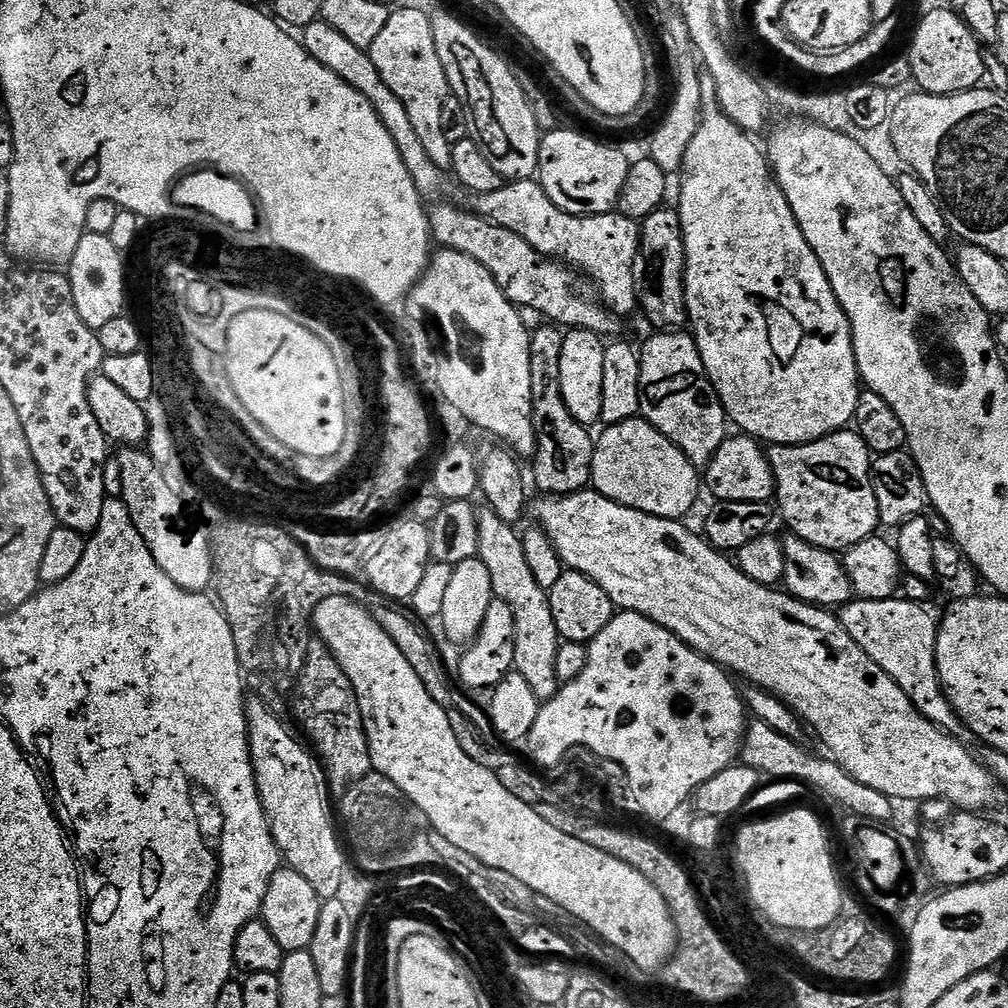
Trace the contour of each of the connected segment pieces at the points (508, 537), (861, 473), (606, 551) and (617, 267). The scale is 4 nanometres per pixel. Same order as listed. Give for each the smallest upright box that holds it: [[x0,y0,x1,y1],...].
[[476,506,562,702],[767,430,881,554],[535,490,998,813],[471,179,640,318]]

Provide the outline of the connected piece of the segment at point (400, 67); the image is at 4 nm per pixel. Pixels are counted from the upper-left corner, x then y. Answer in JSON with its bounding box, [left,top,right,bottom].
[366,8,452,169]

